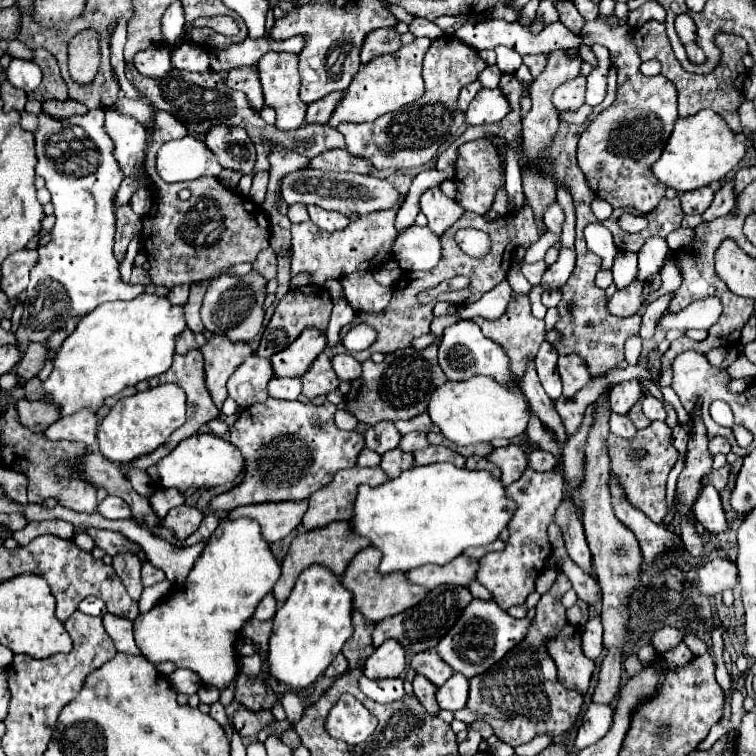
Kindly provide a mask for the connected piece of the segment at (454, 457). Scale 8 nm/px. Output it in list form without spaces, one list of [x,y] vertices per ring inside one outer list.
[[[429,446],[425,450],[417,450],[413,456],[415,456],[417,466],[427,466],[427,464],[435,464],[435,462],[453,462],[459,468],[465,466],[465,458],[445,446]]]

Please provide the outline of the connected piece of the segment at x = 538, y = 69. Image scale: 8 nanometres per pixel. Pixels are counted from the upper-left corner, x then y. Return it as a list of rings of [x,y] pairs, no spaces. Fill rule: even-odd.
[[[545,54],[523,56],[523,64],[525,64],[525,66],[531,70],[533,78],[537,78],[537,76],[543,72],[543,68],[545,68],[545,64],[547,64],[547,58],[545,58]]]

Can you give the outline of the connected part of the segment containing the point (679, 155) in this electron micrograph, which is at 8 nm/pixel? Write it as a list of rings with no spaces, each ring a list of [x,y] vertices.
[[[701,110],[691,118],[677,120],[665,152],[653,164],[653,174],[669,188],[675,188],[677,192],[689,192],[723,180],[743,160],[743,156],[745,144],[727,126],[727,122],[713,110]]]

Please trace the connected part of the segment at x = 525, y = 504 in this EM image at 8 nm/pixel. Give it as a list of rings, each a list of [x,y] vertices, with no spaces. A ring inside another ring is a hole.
[[[527,468],[521,480],[517,480],[511,488],[507,486],[507,492],[517,504],[517,512],[509,522],[509,542],[503,552],[485,554],[479,560],[481,572],[477,574],[477,580],[493,594],[495,602],[503,610],[509,610],[509,606],[515,604],[525,604],[525,598],[535,590],[535,578],[545,568],[545,558],[551,556],[547,526],[553,522],[555,510],[563,498],[563,476],[557,472],[533,472]]]

